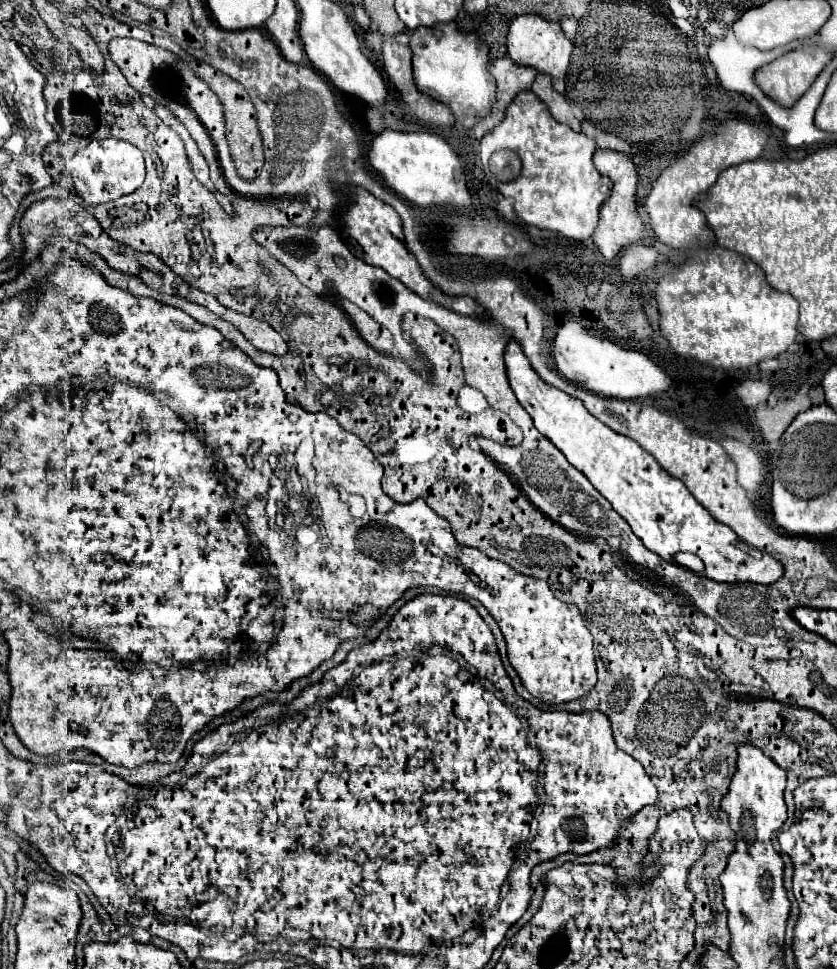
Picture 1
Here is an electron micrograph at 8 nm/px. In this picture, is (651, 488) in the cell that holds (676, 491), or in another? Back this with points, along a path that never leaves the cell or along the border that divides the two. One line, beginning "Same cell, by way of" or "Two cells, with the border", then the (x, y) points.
Same cell, by way of (663, 488)

